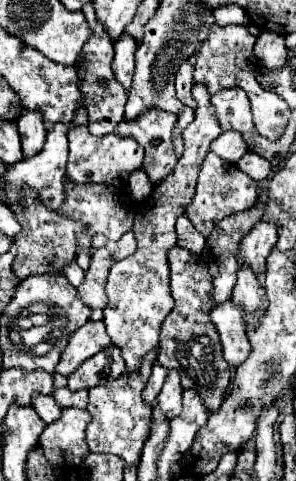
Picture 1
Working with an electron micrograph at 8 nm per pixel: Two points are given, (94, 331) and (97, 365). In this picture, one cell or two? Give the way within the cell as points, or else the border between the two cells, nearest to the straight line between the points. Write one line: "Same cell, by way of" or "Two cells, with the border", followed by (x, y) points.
Two cells, with the border (68, 377), (88, 358), (95, 356), (100, 350), (105, 350), (113, 345)

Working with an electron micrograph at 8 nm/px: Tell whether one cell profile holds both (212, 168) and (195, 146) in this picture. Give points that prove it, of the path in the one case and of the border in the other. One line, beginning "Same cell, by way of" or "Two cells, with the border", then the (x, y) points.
Two cells, with the border (185, 214), (185, 209), (187, 209), (188, 204), (194, 197), (197, 179), (204, 158), (211, 151)

